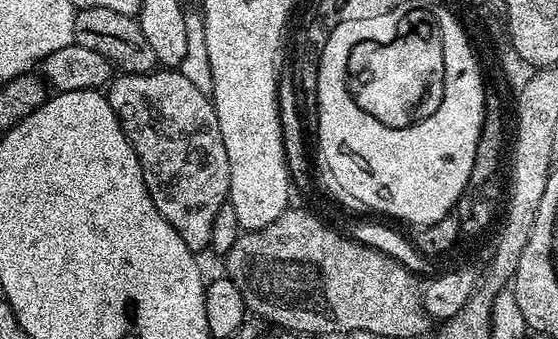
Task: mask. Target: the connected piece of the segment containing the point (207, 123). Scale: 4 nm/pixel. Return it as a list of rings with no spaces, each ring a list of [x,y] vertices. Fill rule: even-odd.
[[[154,69],[147,72],[146,75],[118,74],[108,84],[107,98],[131,149],[135,149],[135,157],[139,157],[139,165],[143,169],[143,181],[147,185],[147,193],[151,193],[151,201],[155,201],[155,209],[159,209],[159,213],[165,218],[167,225],[171,225],[171,229],[175,229],[175,233],[179,233],[179,237],[183,237],[185,244],[194,253],[201,253],[201,250],[204,252],[211,241],[211,225],[215,225],[215,217],[219,214],[219,209],[228,200],[229,182],[231,181],[227,149],[223,145],[223,133],[219,133],[219,121],[213,108],[212,98],[206,92],[195,89],[195,85],[191,85],[191,81],[187,81],[187,77],[183,77],[183,73],[179,69]]]

